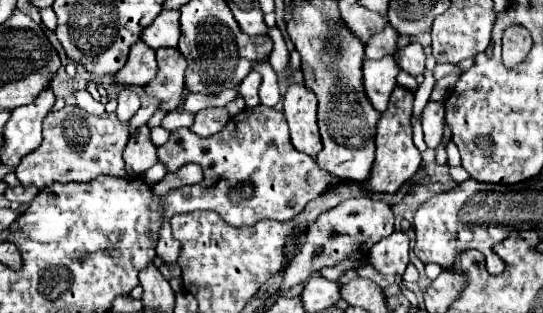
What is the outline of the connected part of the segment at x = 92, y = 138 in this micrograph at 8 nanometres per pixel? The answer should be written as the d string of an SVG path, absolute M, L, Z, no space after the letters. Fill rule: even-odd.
M64 106L60 112L50 112L44 120L44 142L38 150L28 154L16 168L22 186L36 186L44 190L54 182L92 182L100 174L130 178L126 172L122 152L128 142L128 122L120 122L116 114L92 116L78 106Z

